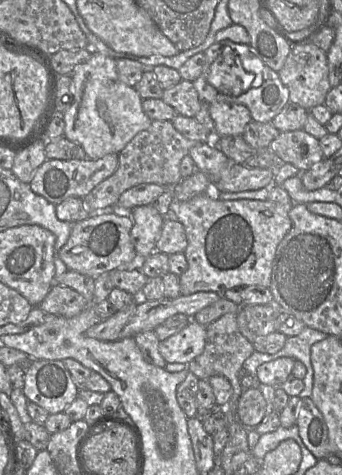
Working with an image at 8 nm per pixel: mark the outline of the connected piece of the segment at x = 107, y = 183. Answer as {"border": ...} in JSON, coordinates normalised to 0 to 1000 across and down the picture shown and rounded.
{"border":[[[444,255],[442,263],[406,278],[363,312],[360,316],[354,316],[354,320],[345,324],[348,331],[348,341],[345,341],[345,352],[339,356],[339,360],[319,371],[316,375],[310,375],[307,379],[301,379],[298,383],[292,383],[257,411],[251,411],[243,417],[243,429],[246,436],[251,438],[251,442],[257,446],[263,446],[263,451],[287,451],[287,448],[301,448],[304,444],[316,444],[322,442],[327,436],[333,436],[348,419],[348,415],[357,411],[357,406],[363,406],[368,400],[401,392],[406,387],[462,387],[462,389],[474,389],[482,394],[509,394],[512,389],[518,389],[529,379],[532,379],[532,371],[526,364],[526,343],[529,337],[535,335],[538,328],[553,326],[553,318],[558,314],[558,309],[567,305],[567,301],[585,301],[585,299],[561,299],[550,293],[544,293],[526,278],[520,278],[512,267],[506,265],[500,255]]]}

